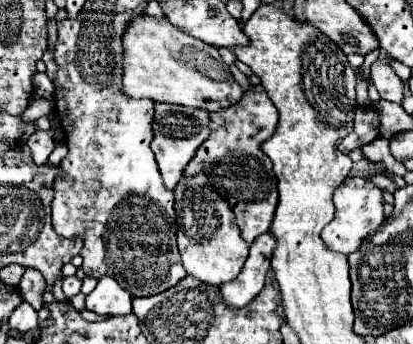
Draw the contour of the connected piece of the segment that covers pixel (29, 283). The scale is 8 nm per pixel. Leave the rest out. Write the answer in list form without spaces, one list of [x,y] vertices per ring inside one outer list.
[[[28,268],[18,288],[20,288],[20,294],[24,296],[24,300],[28,304],[32,304],[34,310],[38,312],[42,308],[42,294],[46,290],[46,282],[44,282],[42,274],[38,270]]]

